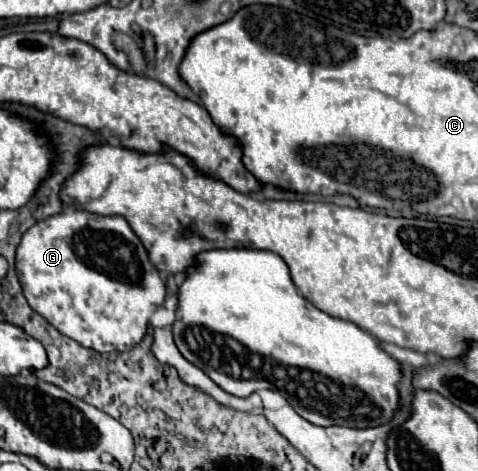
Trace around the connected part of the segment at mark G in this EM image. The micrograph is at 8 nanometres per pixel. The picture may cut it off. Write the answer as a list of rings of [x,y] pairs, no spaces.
[[[70,209],[38,221],[22,235],[16,251],[16,271],[20,273],[28,305],[60,333],[98,353],[110,353],[112,349],[130,351],[138,345],[146,335],[152,313],[162,307],[166,297],[166,283],[152,261],[148,261],[148,251],[124,217],[102,217]]]

